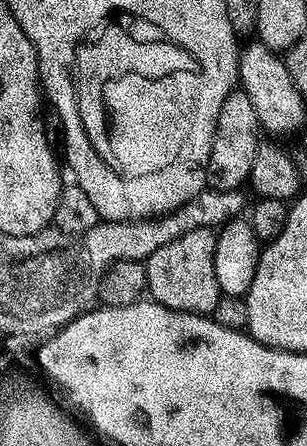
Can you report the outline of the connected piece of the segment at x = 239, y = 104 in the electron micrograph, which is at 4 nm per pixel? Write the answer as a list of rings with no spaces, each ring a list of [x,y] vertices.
[[[242,89],[228,91],[225,101],[221,104],[221,113],[217,113],[217,125],[209,137],[209,142],[211,152],[206,159],[206,186],[213,191],[240,190],[251,178],[253,157],[257,157],[257,149],[261,142],[257,109],[253,109],[253,101],[249,101]]]

